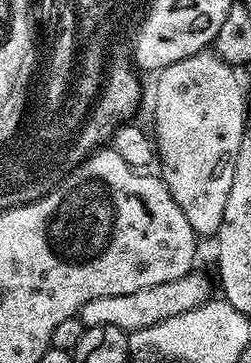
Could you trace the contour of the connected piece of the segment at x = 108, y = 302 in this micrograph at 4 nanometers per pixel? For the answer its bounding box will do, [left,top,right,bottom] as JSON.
[79,269,210,332]

